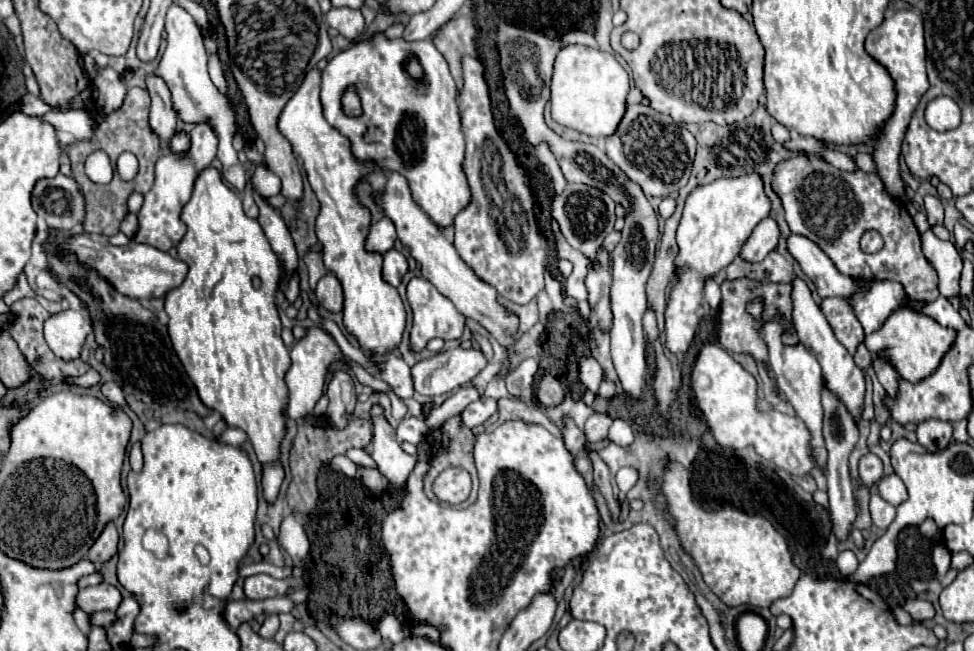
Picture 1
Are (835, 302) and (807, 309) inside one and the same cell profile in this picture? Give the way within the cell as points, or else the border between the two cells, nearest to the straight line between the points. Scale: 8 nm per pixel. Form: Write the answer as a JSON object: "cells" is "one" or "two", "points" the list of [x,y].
{"cells":"two","points":[[820,306],[822,313],[826,316],[830,327],[833,329],[836,339],[853,356]]}

